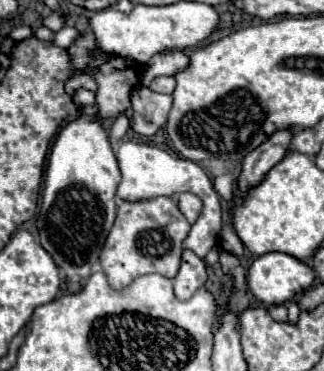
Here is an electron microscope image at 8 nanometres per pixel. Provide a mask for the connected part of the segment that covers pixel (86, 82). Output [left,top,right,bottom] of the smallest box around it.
[66,75,96,95]

